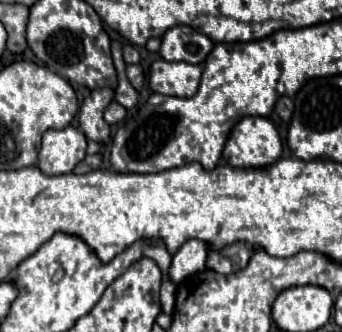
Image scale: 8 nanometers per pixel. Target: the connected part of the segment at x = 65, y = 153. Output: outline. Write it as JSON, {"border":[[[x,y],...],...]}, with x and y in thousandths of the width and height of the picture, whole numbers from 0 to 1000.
{"border":[[[190,383],[178,395],[143,389],[126,407],[126,437],[114,455],[114,509],[132,527],[208,521],[225,491],[249,479],[254,419],[219,383]]]}

